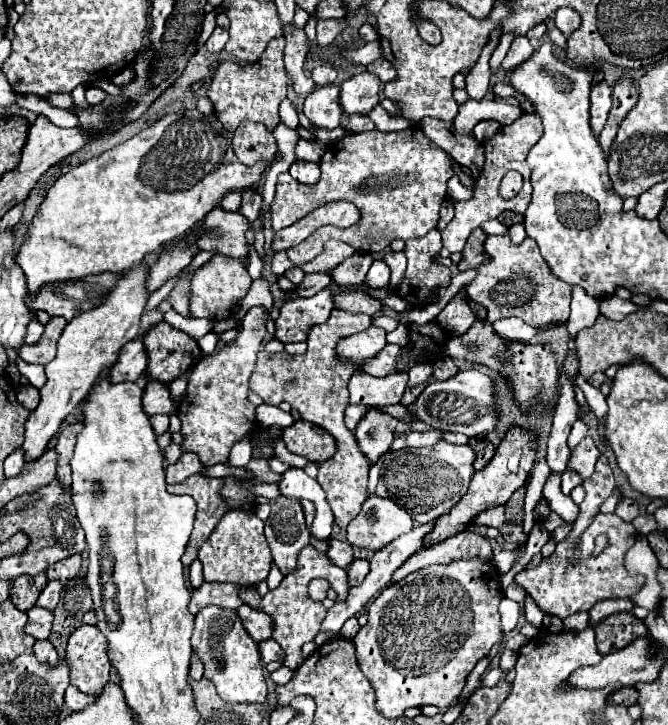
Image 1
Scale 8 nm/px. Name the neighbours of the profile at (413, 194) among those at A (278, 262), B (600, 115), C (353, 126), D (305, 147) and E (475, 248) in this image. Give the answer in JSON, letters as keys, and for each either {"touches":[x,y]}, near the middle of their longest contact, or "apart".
{"A":{"touches":[288,259]},"B":"apart","C":{"touches":[364,131]},"D":{"touches":[323,154]},"E":"apart"}

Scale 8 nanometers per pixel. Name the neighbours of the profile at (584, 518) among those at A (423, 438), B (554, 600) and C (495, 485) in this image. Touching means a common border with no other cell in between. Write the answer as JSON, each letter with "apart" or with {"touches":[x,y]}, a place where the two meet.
{"A":"apart","B":{"touches":[583,532]},"C":"apart"}

